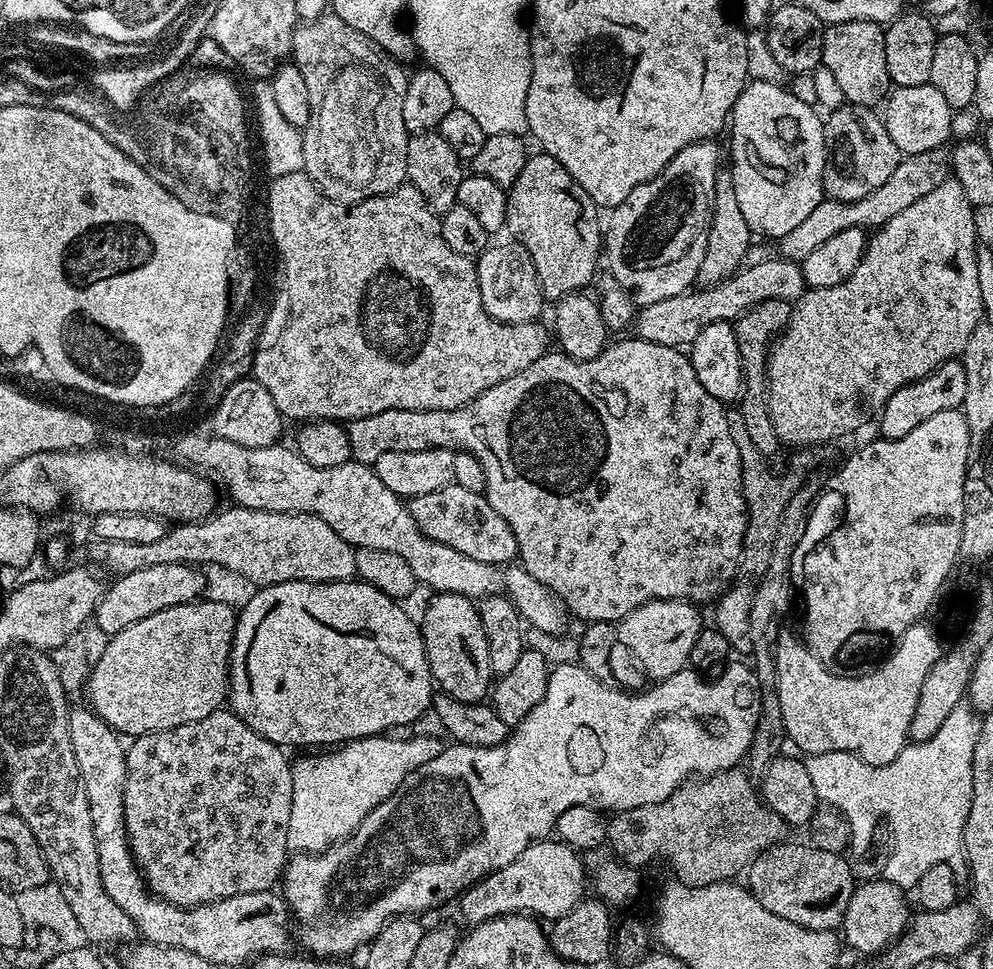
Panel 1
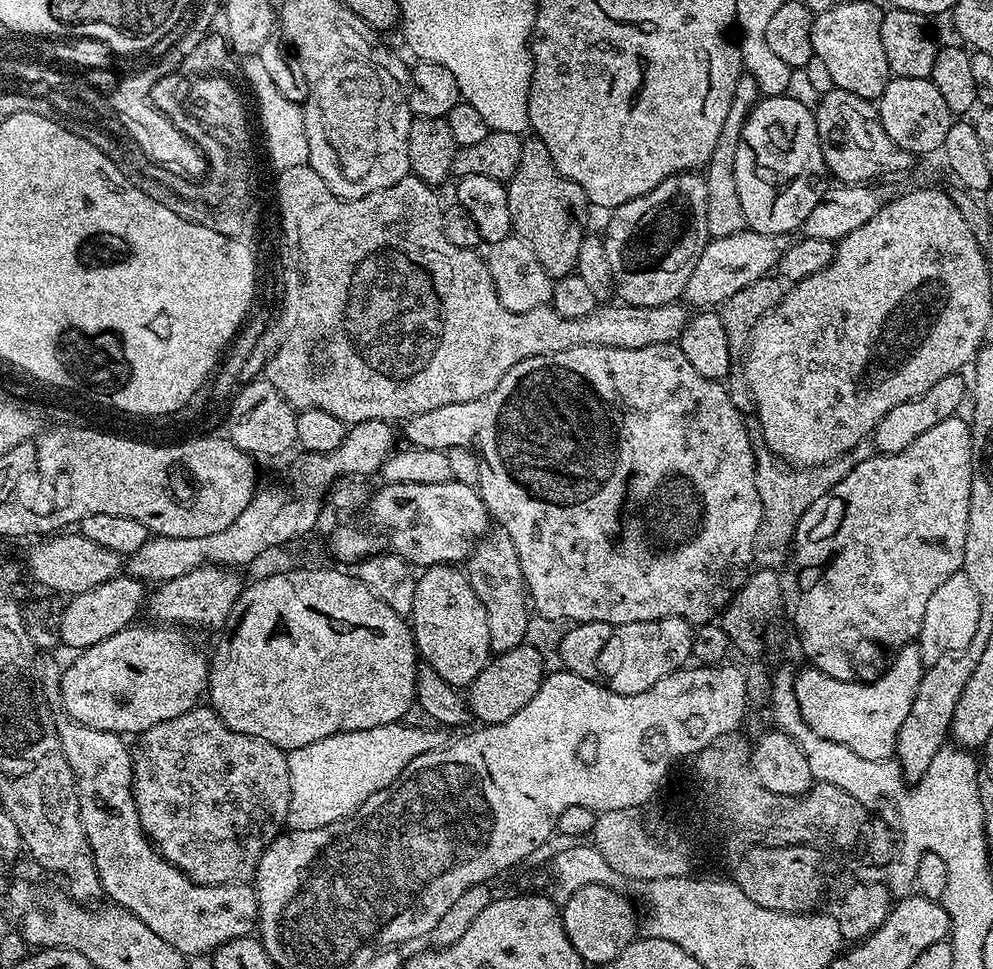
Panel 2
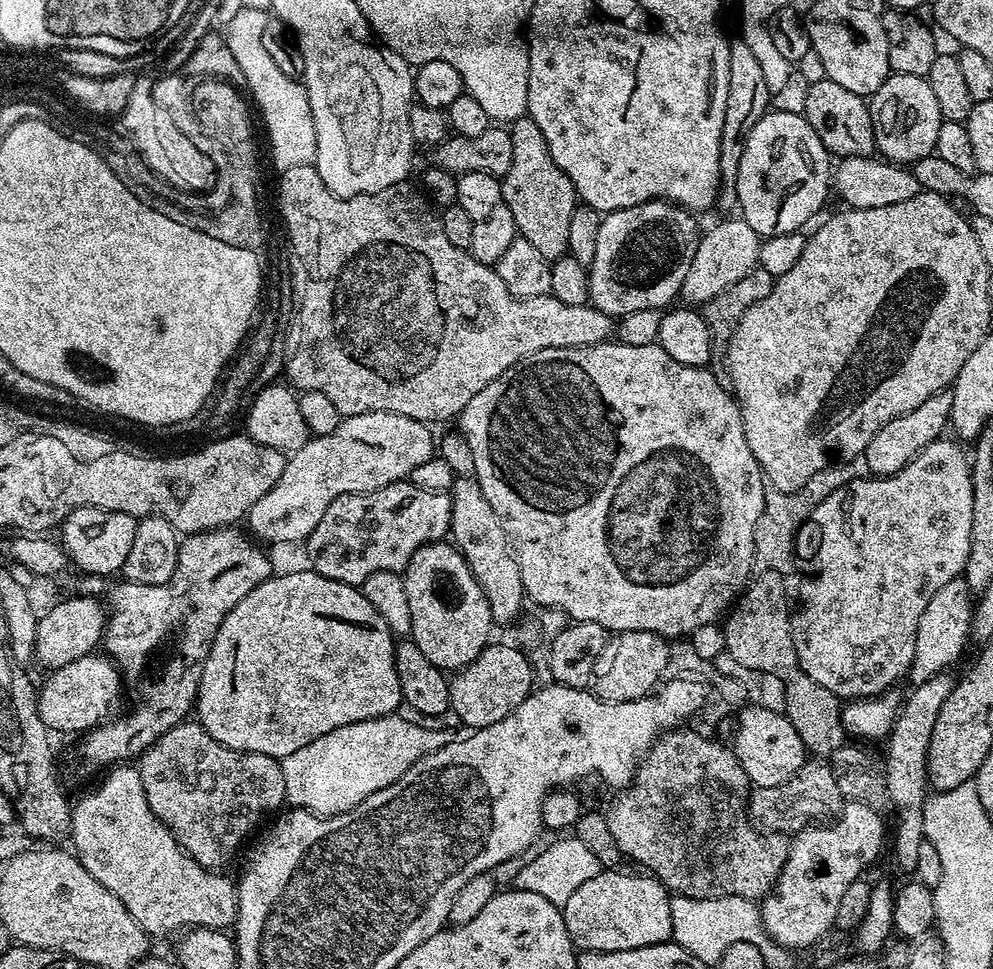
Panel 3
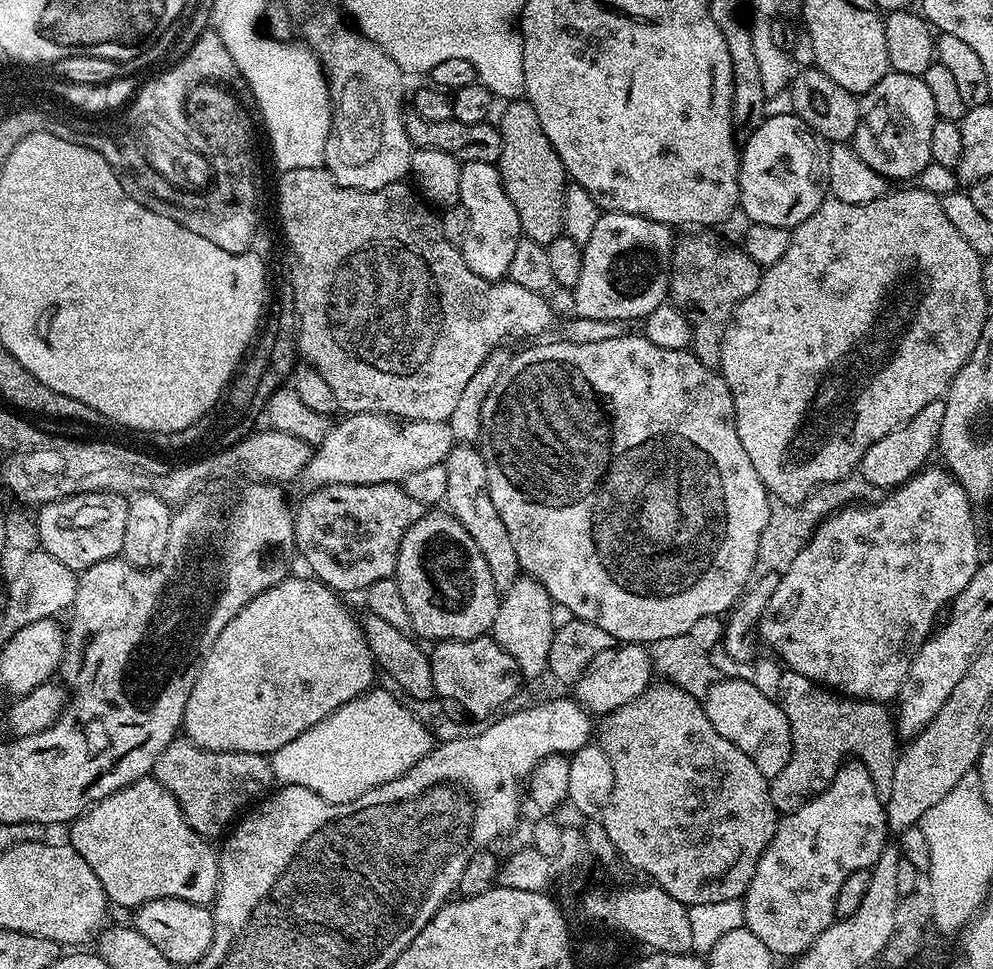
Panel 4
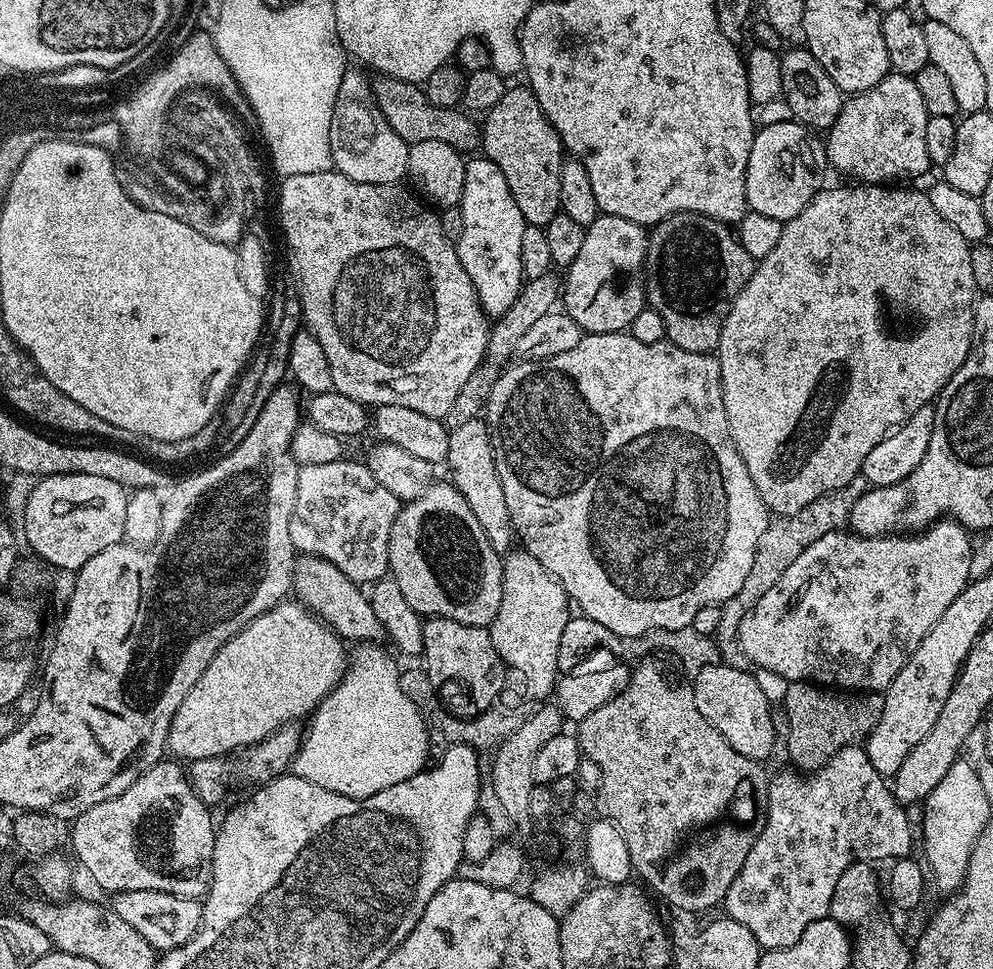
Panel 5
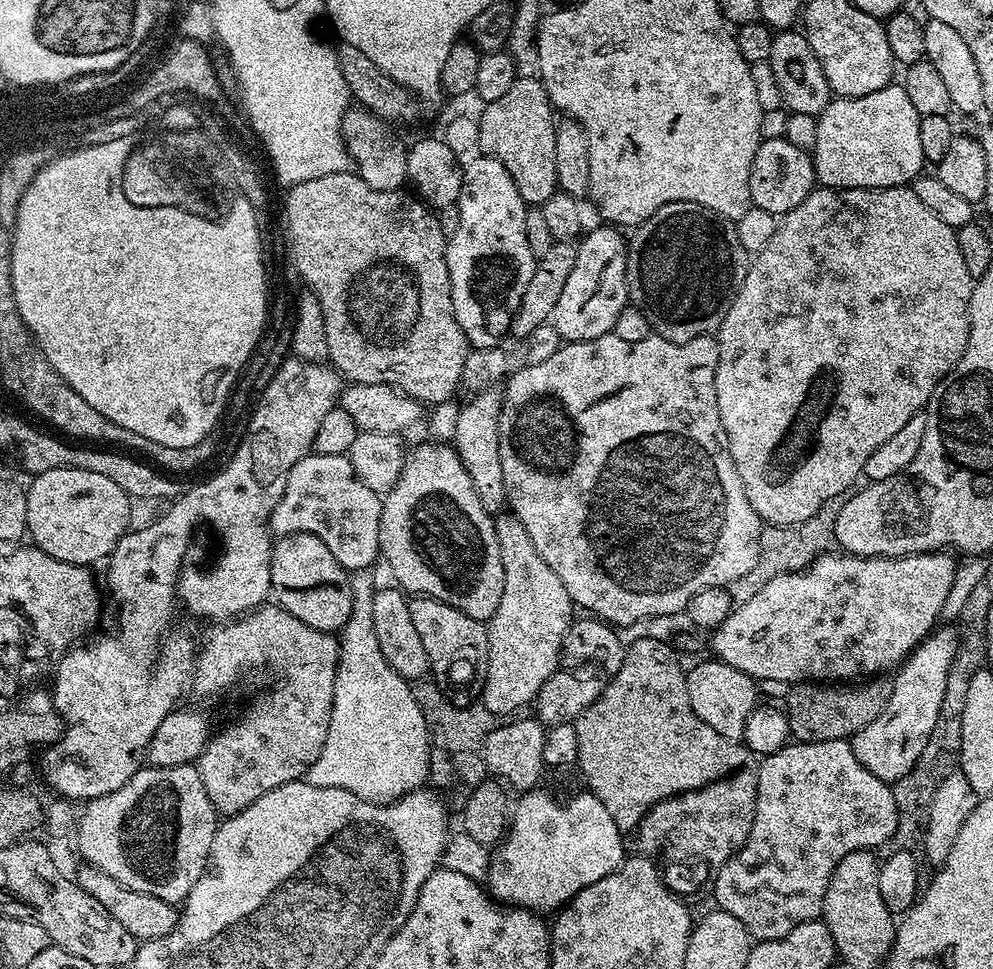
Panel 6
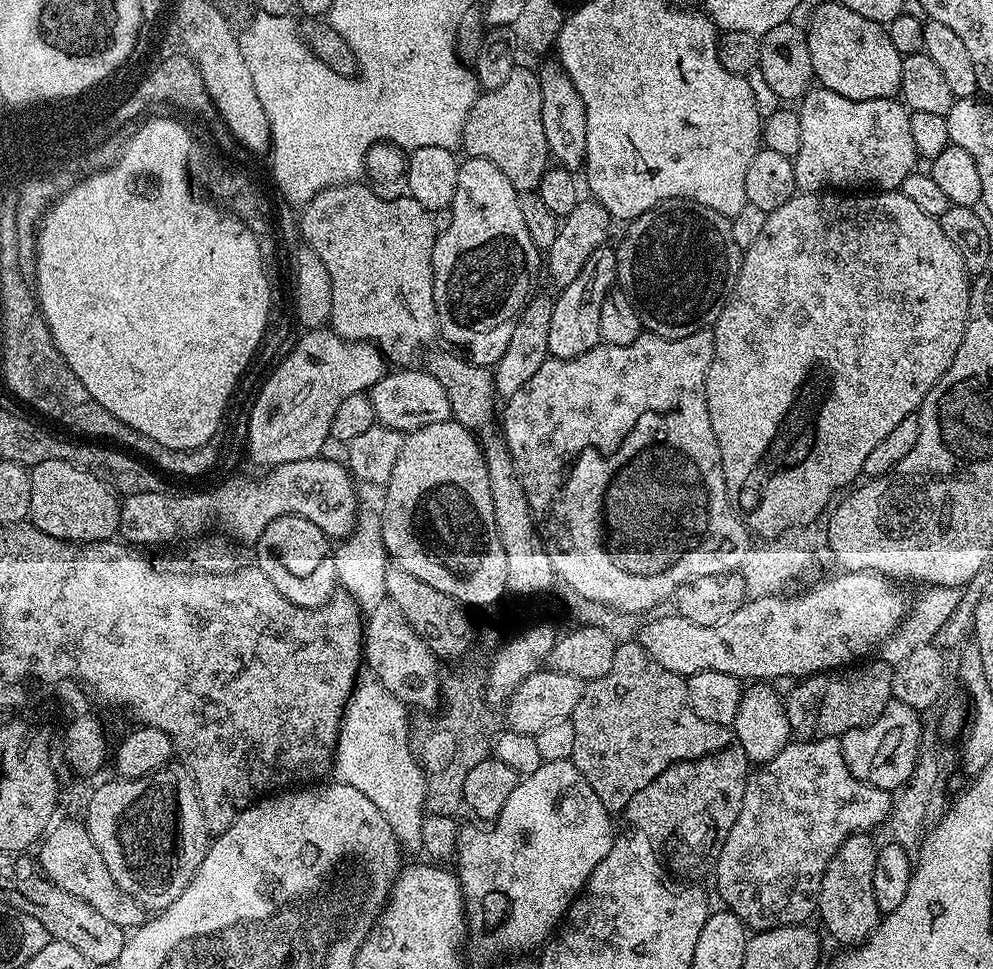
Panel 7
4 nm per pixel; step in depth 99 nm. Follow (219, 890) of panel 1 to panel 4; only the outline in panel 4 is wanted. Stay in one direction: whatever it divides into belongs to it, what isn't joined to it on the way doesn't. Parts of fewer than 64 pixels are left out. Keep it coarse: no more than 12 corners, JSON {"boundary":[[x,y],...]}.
{"boundary":[[187,738],[162,750],[154,778],[188,825],[223,837],[274,784],[258,752]]}

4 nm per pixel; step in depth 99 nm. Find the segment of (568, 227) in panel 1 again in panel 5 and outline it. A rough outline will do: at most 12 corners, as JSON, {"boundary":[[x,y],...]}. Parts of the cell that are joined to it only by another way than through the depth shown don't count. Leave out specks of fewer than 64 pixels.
{"boundary":[[531,88],[482,120],[525,224],[561,215],[566,149]]}

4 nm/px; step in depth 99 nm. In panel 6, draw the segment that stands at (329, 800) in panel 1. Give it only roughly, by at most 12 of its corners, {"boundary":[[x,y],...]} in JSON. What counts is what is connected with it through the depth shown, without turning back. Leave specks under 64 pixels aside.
{"boundary":[[351,573],[330,730],[307,781],[372,804],[433,763],[412,684],[374,634]]}

